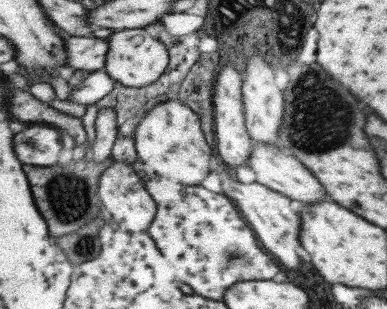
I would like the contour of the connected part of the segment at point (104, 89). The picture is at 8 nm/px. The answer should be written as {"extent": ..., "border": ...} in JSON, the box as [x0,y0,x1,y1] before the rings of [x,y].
{"extent":[67,69,116,106],"border":[[[105,69],[92,71],[92,73],[84,75],[81,84],[70,87],[71,94],[67,99],[84,106],[97,104],[114,89],[116,82]]]}

